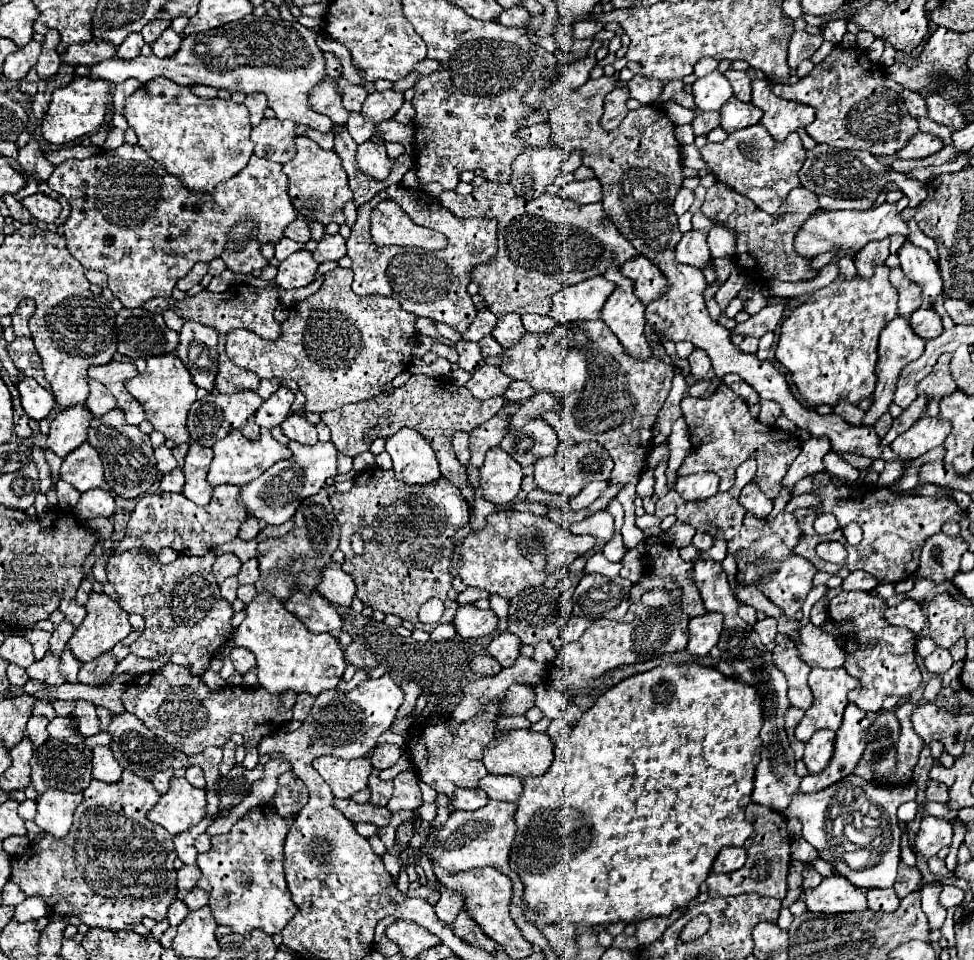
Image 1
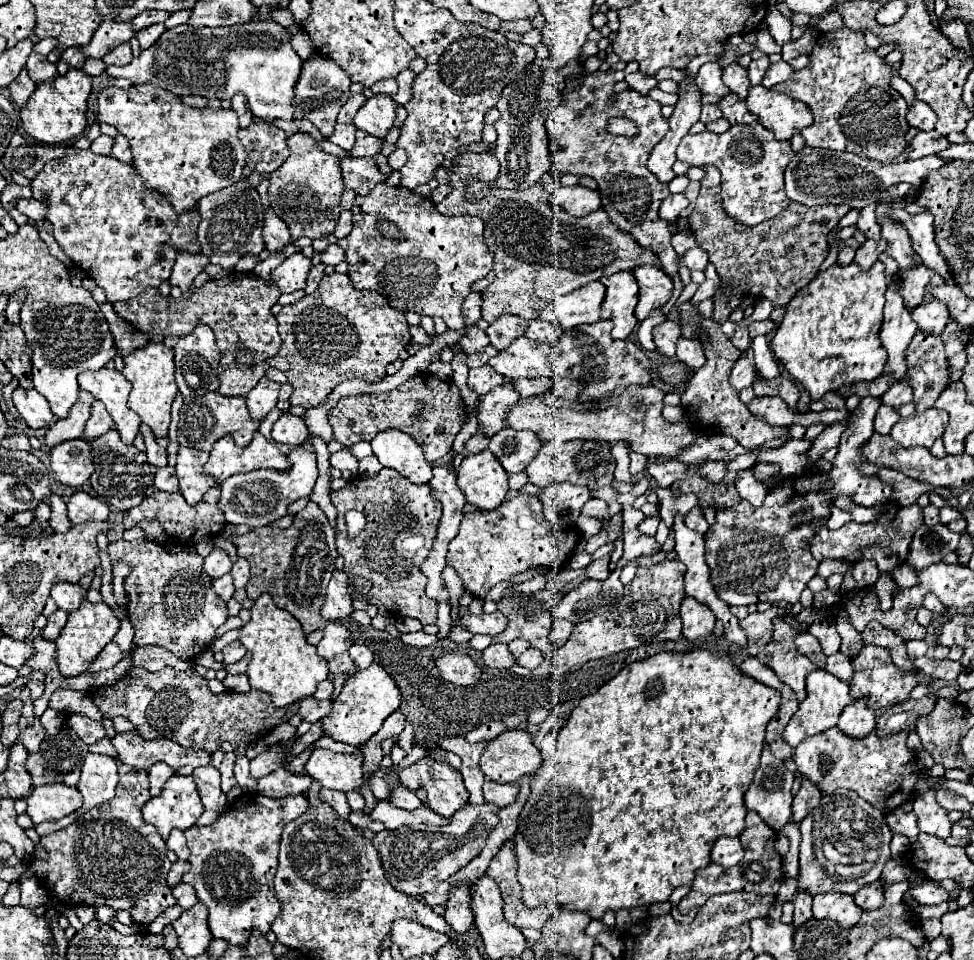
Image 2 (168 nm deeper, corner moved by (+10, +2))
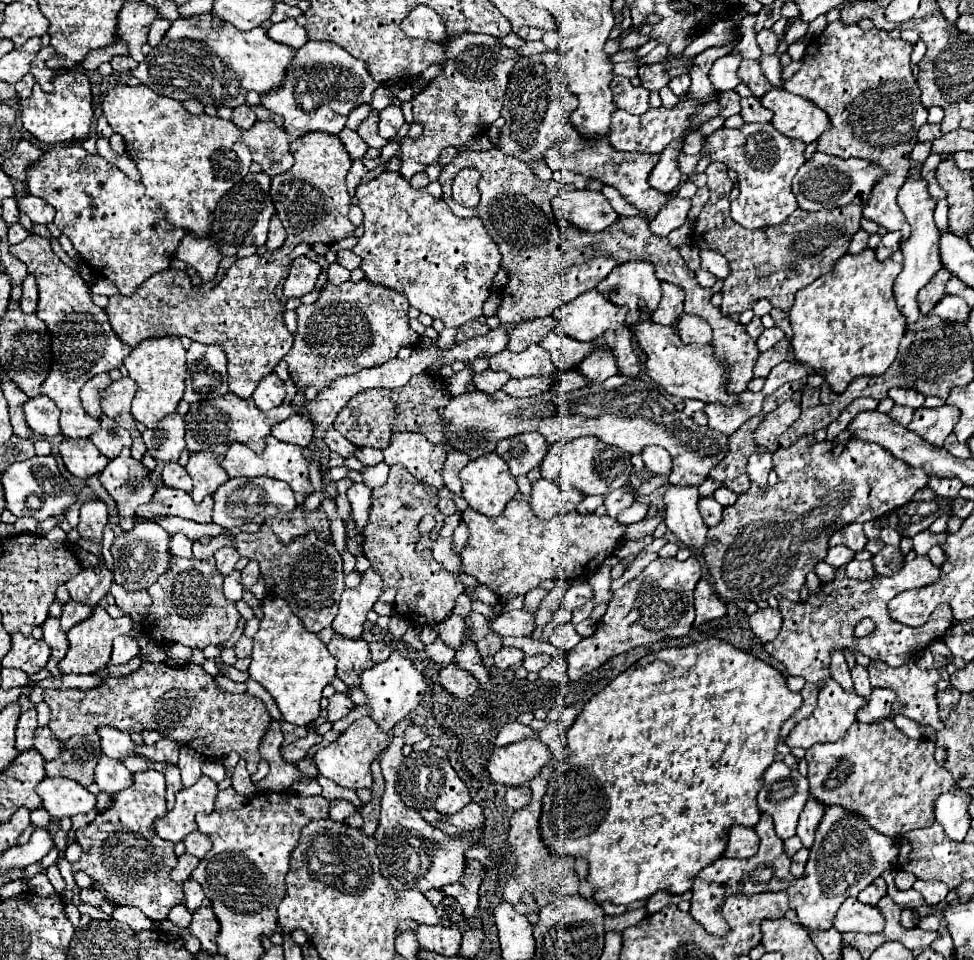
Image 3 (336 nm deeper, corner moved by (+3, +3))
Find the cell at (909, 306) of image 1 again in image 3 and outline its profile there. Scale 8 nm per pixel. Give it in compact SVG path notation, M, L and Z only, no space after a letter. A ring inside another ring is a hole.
M943 268L941 272L937 272L937 274L931 278L931 282L929 282L925 288L919 290L917 300L919 300L919 310L921 310L921 314L929 314L929 312L935 308L935 304L945 296L945 284L947 284L949 278L951 278L951 272L947 272L947 270Z

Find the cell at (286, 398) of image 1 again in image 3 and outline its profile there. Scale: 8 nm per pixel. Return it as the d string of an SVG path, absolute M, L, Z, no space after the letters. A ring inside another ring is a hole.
M267 374L253 392L253 400L261 410L271 410L285 400L285 382L277 374Z

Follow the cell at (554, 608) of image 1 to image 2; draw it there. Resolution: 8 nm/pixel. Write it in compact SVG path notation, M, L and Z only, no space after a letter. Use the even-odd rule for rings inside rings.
M510 593L498 601L498 609L510 619L506 631L493 638L493 643L510 641L510 637L526 639L534 649L540 649L548 659L554 659L554 647L548 641L552 625L552 609L536 601L530 593Z

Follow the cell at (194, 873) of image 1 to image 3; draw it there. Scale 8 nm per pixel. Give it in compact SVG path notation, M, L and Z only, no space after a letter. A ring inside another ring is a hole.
M183 854L179 856L179 862L177 866L171 870L171 878L177 882L177 884L183 884L185 880L189 880L193 868L199 864L199 858L197 856L191 856L191 854Z

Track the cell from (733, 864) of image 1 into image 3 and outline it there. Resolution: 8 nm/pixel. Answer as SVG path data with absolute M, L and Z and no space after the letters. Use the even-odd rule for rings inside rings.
M739 824L731 826L725 858L751 858L757 854L757 848L759 836L753 828L743 828Z

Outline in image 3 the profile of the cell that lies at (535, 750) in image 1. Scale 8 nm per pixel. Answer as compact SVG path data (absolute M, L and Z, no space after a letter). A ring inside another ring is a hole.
M529 738L503 748L495 748L487 770L493 782L511 788L531 782L549 760L549 748L539 738Z

